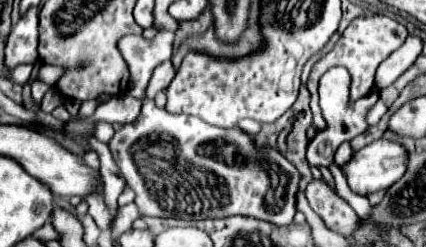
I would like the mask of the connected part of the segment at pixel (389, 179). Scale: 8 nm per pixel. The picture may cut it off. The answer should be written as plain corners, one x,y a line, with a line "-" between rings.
375,140
343,164
343,174
355,194
369,196
395,184
405,174
405,168
407,152
399,142

